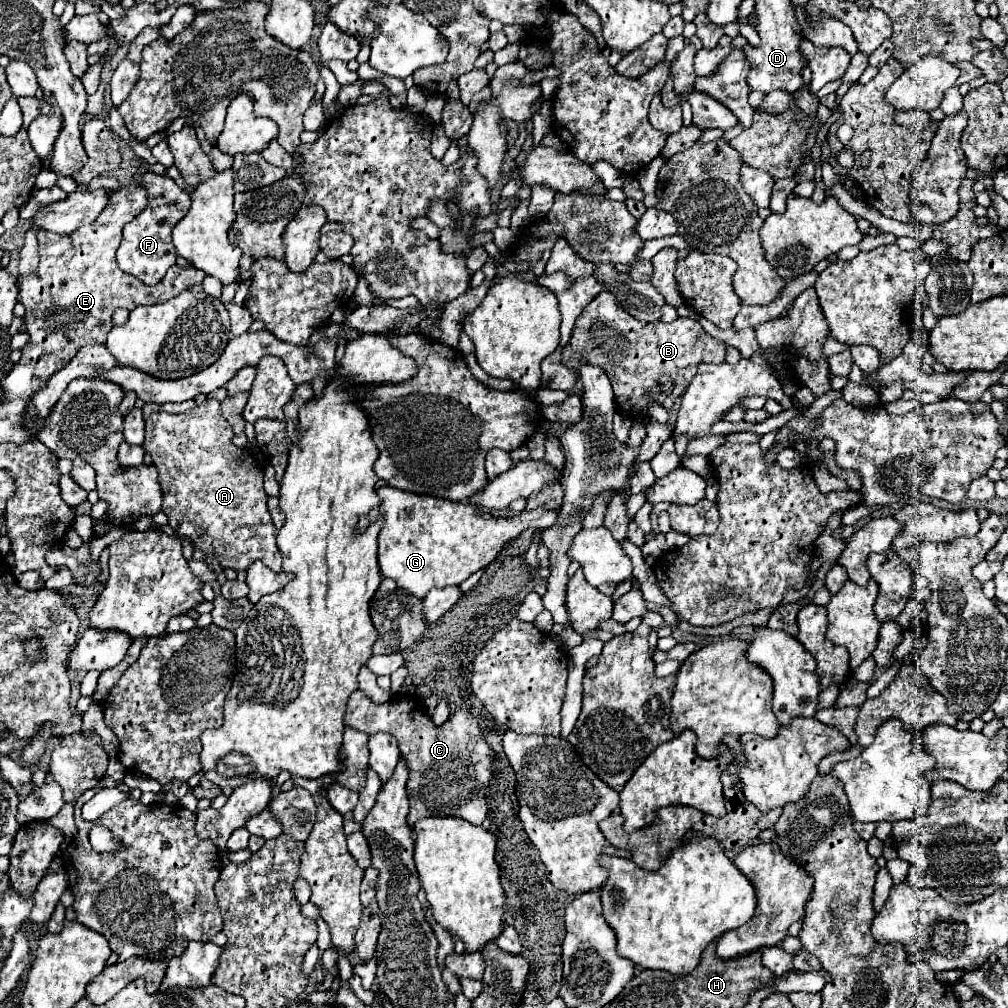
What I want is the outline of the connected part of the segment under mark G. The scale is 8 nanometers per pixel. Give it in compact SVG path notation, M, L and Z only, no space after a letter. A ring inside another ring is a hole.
M390 486L378 488L378 498L378 518L384 520L378 536L380 572L416 598L424 598L430 588L458 586L470 574L486 568L510 538L528 528L550 528L558 516L558 510L536 508L512 518L498 518L468 502L452 502Z

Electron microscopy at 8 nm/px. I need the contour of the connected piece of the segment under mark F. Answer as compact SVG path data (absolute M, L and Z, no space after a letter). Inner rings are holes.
M152 172L142 176L142 186L148 192L148 208L124 226L124 238L118 248L118 266L120 270L134 274L144 284L154 286L164 278L166 270L176 264L170 234L172 228L186 216L186 210L190 208L190 196L180 186L176 186L170 176L158 176Z

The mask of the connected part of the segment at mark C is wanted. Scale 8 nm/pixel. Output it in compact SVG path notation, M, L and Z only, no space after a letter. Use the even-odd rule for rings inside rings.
M356 690L348 702L346 726L366 734L388 732L398 740L402 758L408 764L406 790L410 800L410 828L428 816L456 816L470 824L482 824L488 818L486 792L494 778L494 762L498 760L498 754L486 742L470 706L456 708L442 726L436 726L424 710L422 698L410 692L394 694L388 702L378 704Z

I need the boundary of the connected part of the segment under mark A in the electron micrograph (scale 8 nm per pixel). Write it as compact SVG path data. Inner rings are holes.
M206 400L204 404L182 414L154 412L148 416L142 448L152 456L158 470L158 482L162 486L162 512L168 516L168 524L180 538L190 540L194 548L206 554L216 554L222 570L248 570L256 560L262 560L270 570L282 572L282 554L276 546L276 528L272 524L266 506L268 496L262 486L264 468L248 448L234 446L232 438L234 432L222 418L218 400Z

